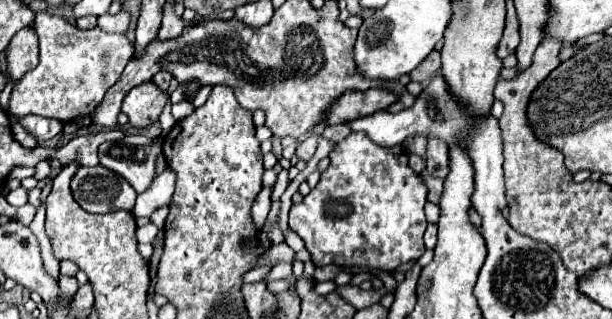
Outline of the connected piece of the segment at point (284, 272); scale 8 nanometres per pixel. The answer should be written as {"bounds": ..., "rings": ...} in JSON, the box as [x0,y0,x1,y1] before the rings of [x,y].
{"bounds":[264,262,296,293],"rings":[[[287,262],[277,263],[277,265],[275,265],[271,269],[267,277],[264,279],[264,282],[268,284],[271,281],[277,279],[284,279],[289,281],[290,287],[288,291],[291,293],[296,291],[296,278],[293,274],[291,263]]]}

